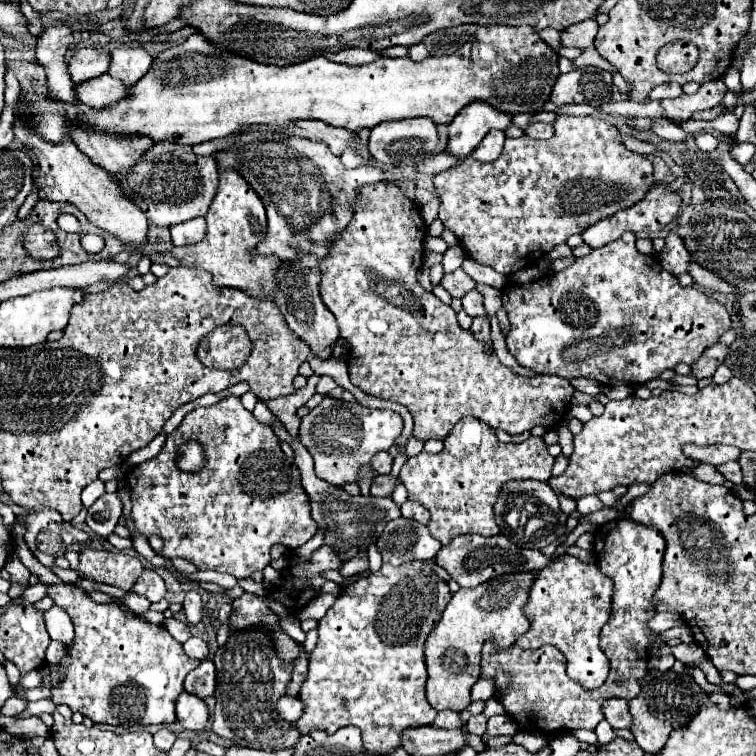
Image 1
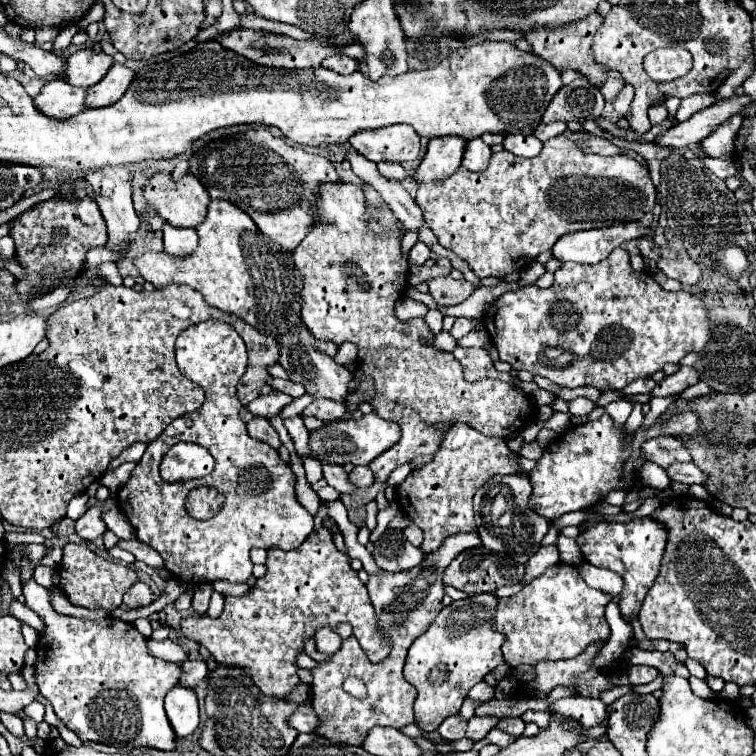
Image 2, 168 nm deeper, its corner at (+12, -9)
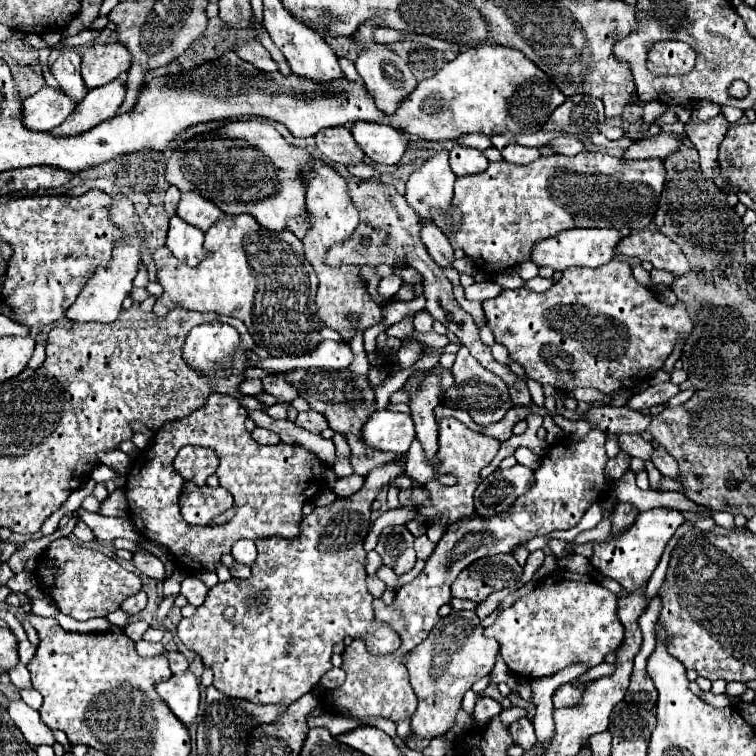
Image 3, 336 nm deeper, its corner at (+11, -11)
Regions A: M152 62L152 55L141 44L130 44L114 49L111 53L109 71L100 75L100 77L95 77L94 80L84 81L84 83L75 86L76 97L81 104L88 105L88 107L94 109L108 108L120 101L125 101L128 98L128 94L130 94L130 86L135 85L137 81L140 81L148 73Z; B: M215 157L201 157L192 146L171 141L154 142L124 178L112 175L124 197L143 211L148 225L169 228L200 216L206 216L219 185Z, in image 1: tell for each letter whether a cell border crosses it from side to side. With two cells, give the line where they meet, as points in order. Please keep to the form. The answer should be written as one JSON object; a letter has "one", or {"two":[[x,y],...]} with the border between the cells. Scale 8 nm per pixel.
{"A":{"two":[[107,73],[119,78],[130,85]]},"B":"one"}

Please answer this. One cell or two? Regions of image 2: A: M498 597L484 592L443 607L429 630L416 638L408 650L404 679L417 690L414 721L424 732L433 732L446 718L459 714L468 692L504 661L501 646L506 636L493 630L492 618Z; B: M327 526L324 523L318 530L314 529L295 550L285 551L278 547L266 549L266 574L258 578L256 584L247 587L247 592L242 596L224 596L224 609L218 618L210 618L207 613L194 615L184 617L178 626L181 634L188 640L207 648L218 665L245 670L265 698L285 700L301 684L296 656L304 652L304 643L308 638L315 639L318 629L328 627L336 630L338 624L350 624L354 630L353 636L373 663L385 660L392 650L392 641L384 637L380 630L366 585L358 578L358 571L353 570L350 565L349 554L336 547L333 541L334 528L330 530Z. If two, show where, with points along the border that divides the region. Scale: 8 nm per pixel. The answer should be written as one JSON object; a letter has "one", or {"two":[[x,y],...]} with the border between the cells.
{"A":"one","B":"one"}

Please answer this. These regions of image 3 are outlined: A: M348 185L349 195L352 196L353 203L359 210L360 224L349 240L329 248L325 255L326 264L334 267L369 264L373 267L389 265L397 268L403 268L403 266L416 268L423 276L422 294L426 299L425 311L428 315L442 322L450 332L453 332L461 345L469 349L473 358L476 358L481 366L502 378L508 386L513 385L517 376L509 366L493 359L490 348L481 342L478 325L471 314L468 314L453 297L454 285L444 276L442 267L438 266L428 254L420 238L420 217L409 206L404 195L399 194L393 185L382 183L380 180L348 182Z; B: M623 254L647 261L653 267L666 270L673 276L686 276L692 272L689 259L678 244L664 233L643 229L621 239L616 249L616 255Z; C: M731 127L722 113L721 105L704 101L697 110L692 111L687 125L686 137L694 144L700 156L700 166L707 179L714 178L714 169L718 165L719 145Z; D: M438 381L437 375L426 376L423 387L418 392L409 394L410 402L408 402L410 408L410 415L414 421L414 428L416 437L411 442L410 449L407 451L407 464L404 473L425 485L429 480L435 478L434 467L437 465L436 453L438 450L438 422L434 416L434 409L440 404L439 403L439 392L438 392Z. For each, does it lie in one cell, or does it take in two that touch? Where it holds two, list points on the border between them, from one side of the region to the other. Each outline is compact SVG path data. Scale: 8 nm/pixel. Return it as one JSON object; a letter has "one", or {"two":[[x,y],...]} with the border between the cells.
{"A":"one","B":"one","C":{"two":[[721,113],[718,112],[705,120],[690,119]]},"D":{"two":[[416,436],[424,451],[426,460],[433,467]]}}

